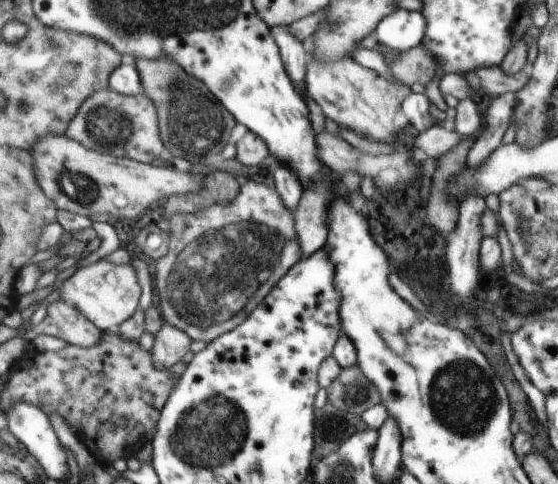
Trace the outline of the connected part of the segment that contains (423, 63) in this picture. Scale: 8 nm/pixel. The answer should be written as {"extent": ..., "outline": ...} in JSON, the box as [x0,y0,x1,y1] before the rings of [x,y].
{"extent":[387,42,435,86],"outline":[[[420,42],[416,47],[396,54],[387,67],[395,80],[402,84],[408,86],[414,83],[425,85],[431,81],[435,60]]]}

